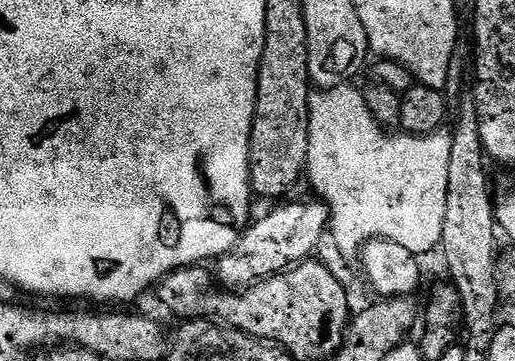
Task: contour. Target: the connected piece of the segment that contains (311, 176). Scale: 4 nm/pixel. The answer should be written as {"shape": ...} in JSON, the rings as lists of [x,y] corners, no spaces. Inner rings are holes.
{"shape":[[[348,83],[346,85],[338,85],[332,89],[321,89],[312,92],[311,102],[309,103],[309,155],[307,156],[305,181],[311,184],[311,189],[315,192],[312,194],[322,201],[327,210],[331,212],[329,241],[335,244],[335,249],[341,256],[358,258],[363,244],[378,237],[393,243],[401,243],[408,247],[423,245],[430,237],[435,237],[435,239],[442,238],[443,228],[445,227],[445,203],[449,195],[449,154],[451,148],[453,148],[451,129],[444,127],[438,129],[436,133],[430,133],[424,137],[417,137],[414,133],[388,131],[384,126],[377,123],[377,119],[373,119],[362,92],[358,88],[355,90],[355,87],[354,84]]]}

